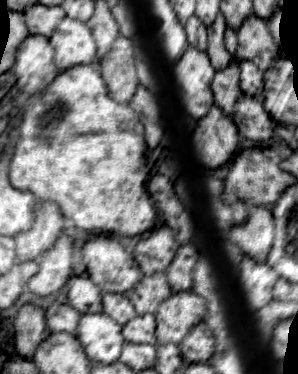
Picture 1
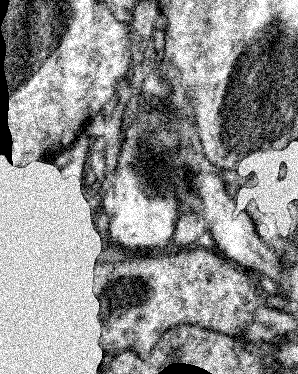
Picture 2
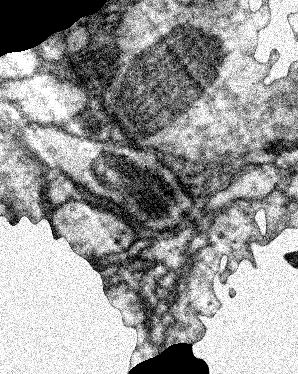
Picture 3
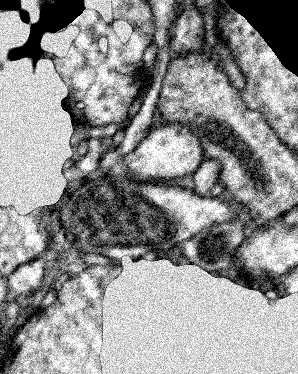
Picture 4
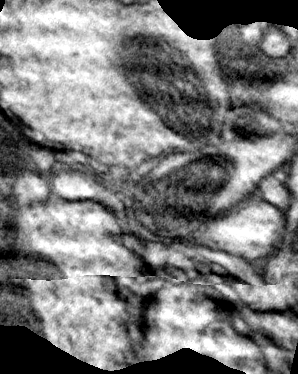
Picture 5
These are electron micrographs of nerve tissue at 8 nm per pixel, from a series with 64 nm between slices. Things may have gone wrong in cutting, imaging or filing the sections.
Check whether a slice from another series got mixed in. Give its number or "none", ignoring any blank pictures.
1

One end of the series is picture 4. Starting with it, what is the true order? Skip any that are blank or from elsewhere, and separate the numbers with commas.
4, 5, 3, 2

